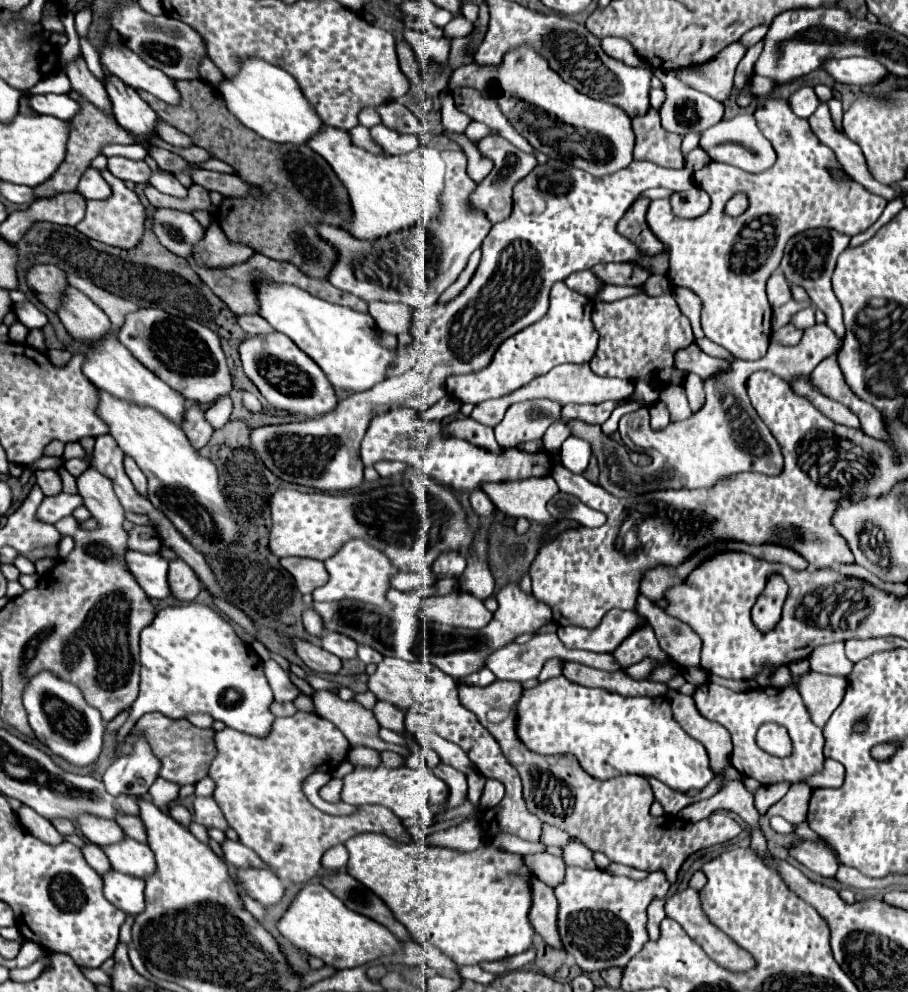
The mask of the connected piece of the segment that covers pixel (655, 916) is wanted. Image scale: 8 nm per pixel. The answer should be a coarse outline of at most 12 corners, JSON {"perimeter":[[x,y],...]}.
{"perimeter":[[664,898],[650,902],[652,932],[650,940],[660,938],[660,923],[664,914]]}

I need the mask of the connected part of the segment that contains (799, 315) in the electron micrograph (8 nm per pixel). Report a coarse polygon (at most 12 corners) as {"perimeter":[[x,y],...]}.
{"perimeter":[[814,308],[796,312],[790,324],[806,330],[814,326]]}

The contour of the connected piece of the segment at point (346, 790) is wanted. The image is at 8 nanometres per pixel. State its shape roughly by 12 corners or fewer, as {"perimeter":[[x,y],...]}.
{"perimeter":[[354,768],[342,800],[418,818],[444,810],[448,786],[424,768]]}

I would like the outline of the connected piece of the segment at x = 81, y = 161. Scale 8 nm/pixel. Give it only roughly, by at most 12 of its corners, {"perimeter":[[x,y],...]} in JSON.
{"perimeter":[[80,94],[82,112],[70,120],[68,154],[60,172],[36,196],[76,190],[106,144],[132,136]]}

